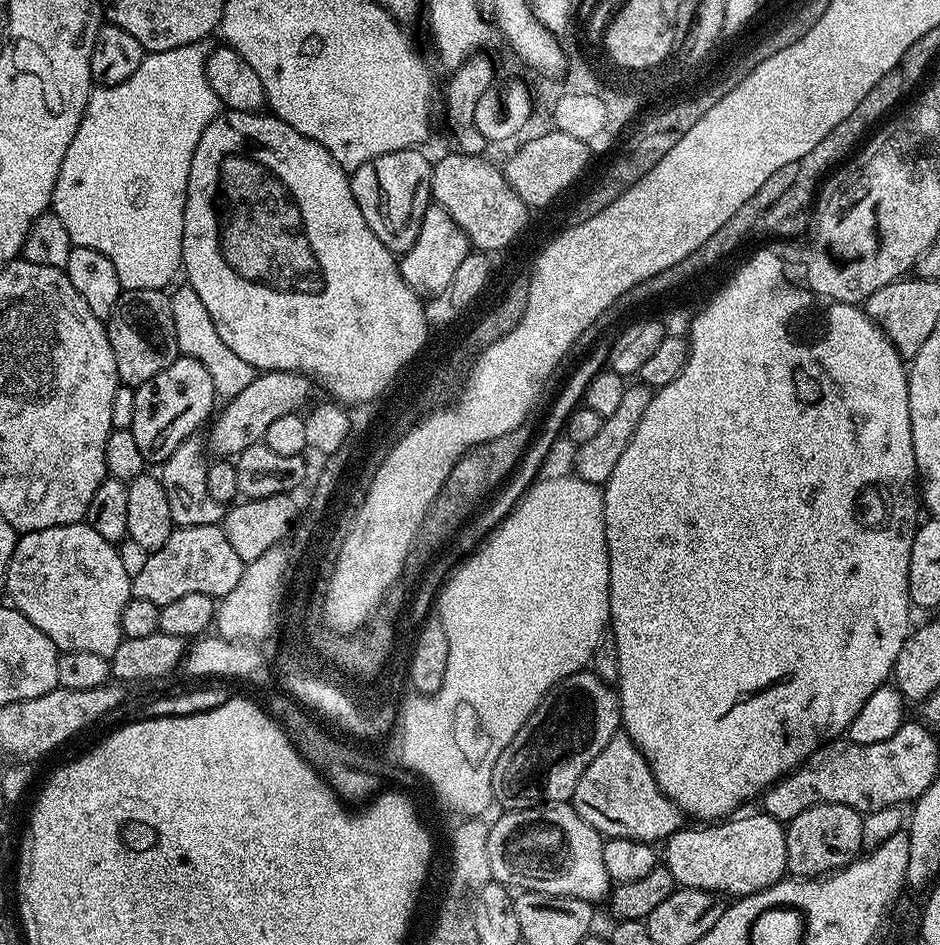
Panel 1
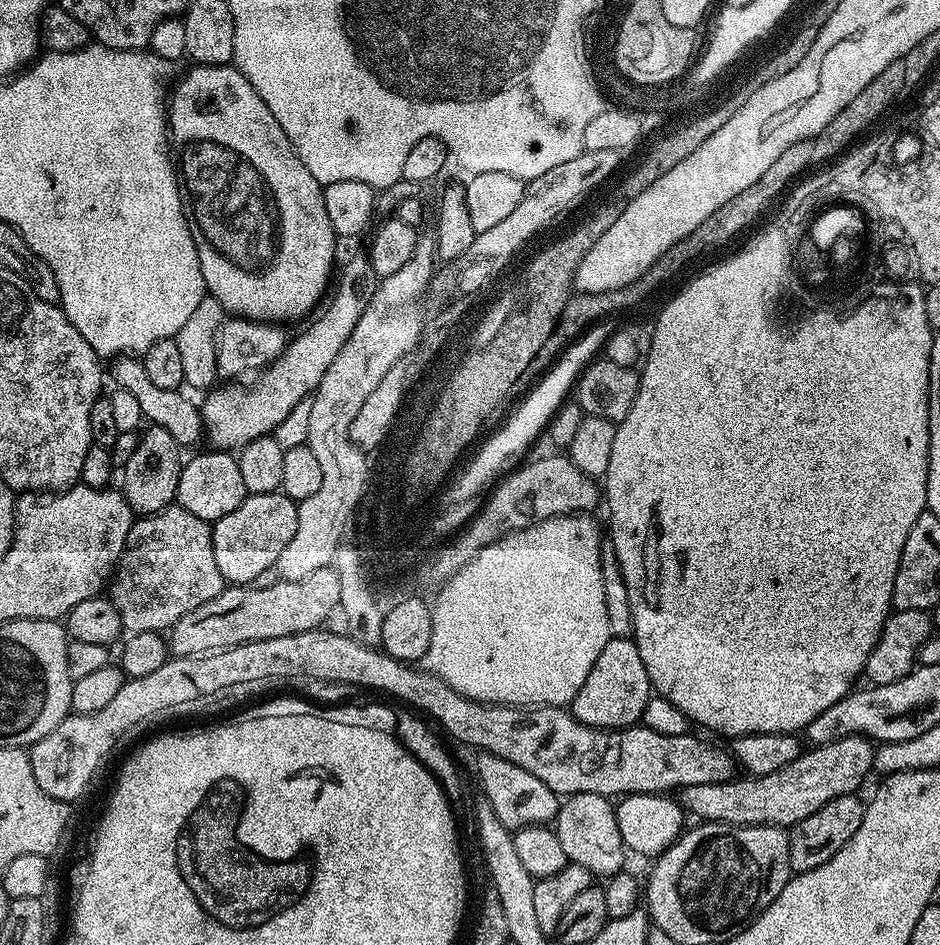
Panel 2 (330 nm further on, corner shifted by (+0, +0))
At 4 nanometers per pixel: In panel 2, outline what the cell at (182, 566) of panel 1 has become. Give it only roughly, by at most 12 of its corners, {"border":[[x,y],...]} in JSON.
{"border":[[140,516],[110,580],[125,633],[163,633],[226,582],[212,524]]}

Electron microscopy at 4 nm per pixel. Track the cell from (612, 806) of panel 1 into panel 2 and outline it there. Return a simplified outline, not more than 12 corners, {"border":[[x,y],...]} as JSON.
{"border":[[847,736],[774,774],[683,789],[701,821],[791,826],[873,771]]}

